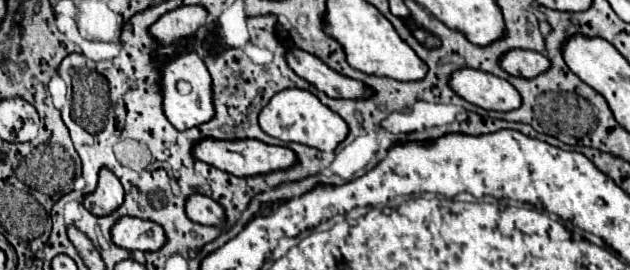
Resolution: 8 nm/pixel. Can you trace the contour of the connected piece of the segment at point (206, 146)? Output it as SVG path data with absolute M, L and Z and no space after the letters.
M202 138L192 146L192 156L196 160L202 160L210 166L216 166L224 172L230 172L234 176L254 176L254 174L262 174L262 172L272 172L272 170L280 170L280 168L290 168L290 164L294 164L296 156L294 152L290 152L284 146L270 146L264 144L260 140L216 140L216 138Z

